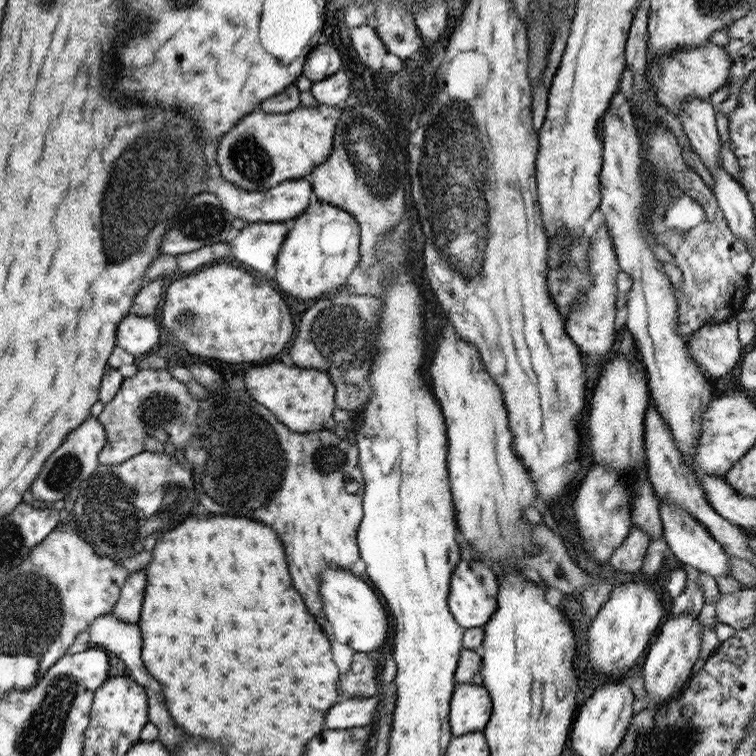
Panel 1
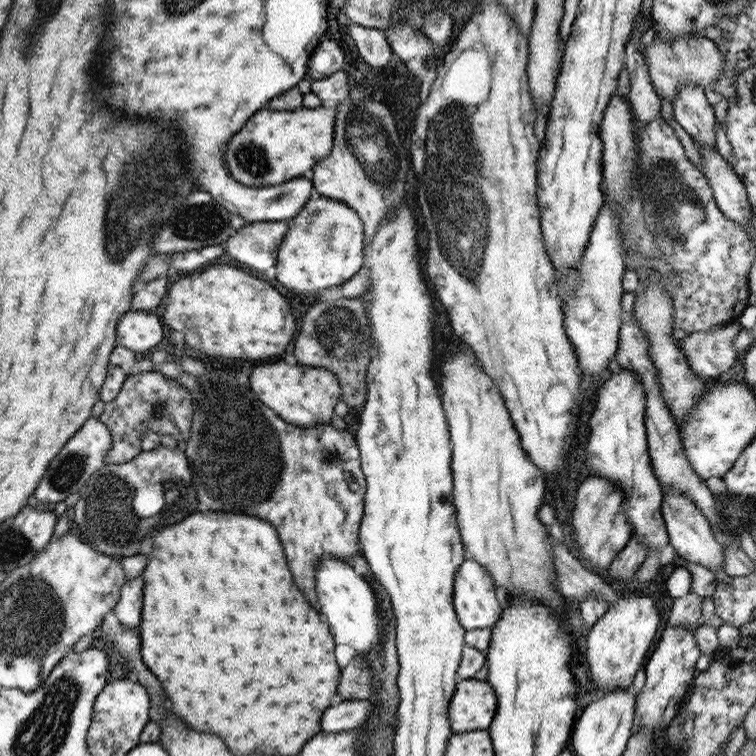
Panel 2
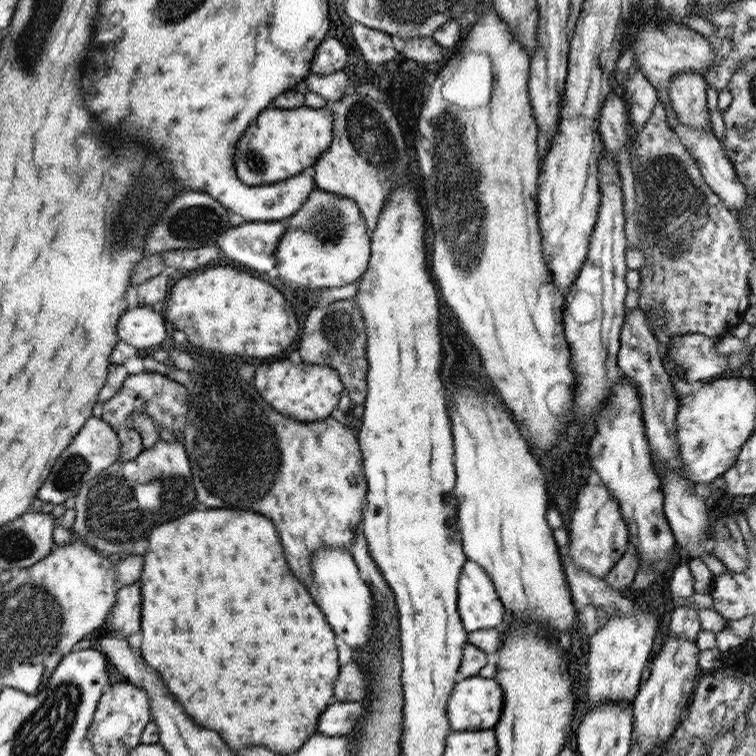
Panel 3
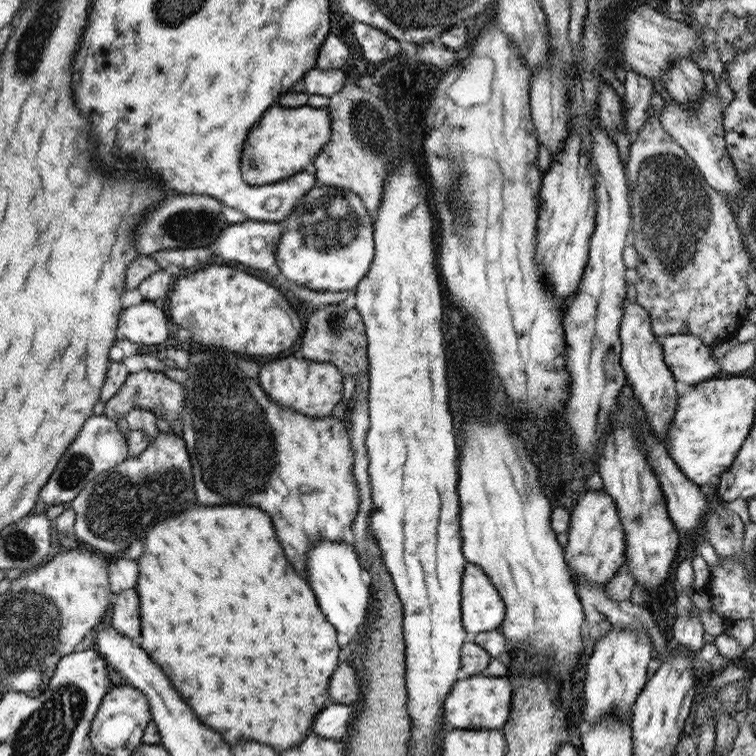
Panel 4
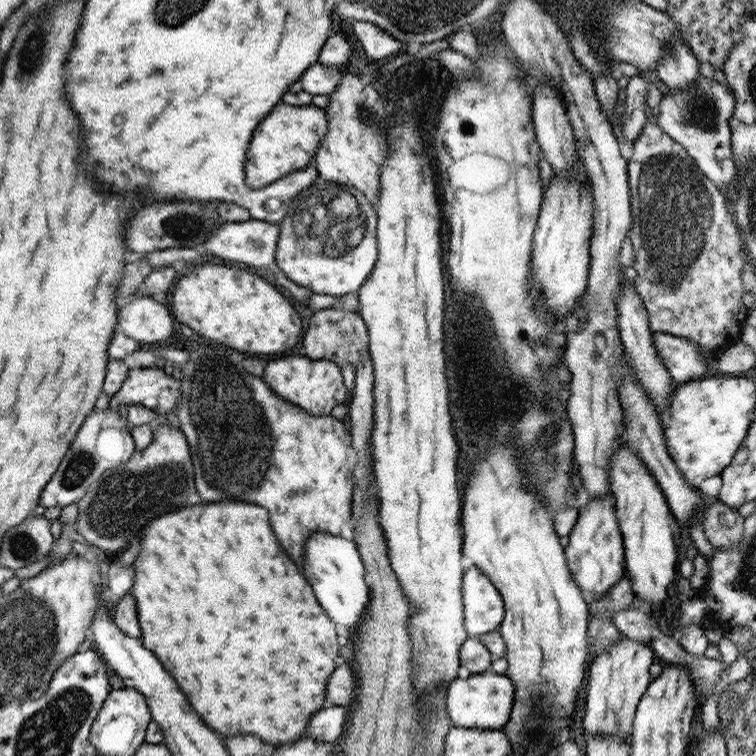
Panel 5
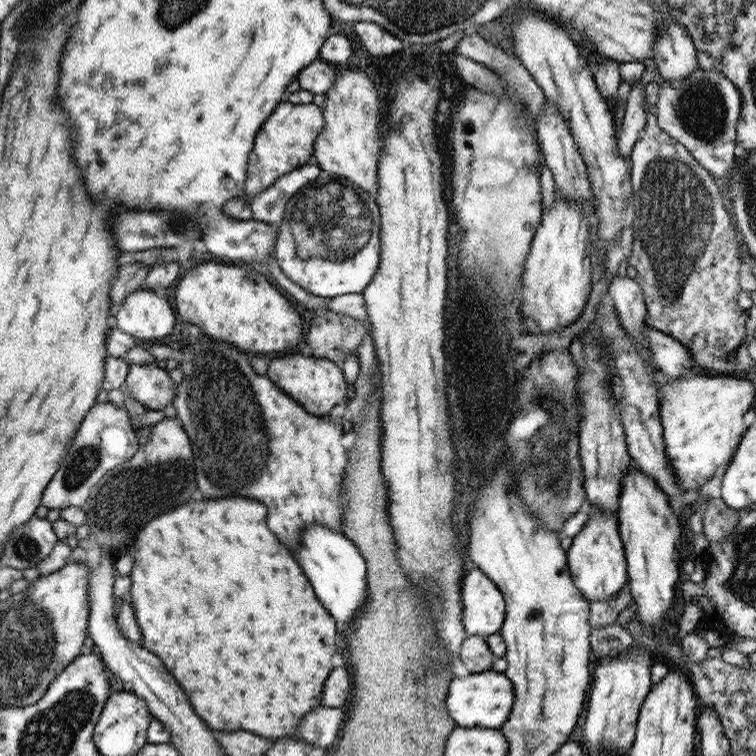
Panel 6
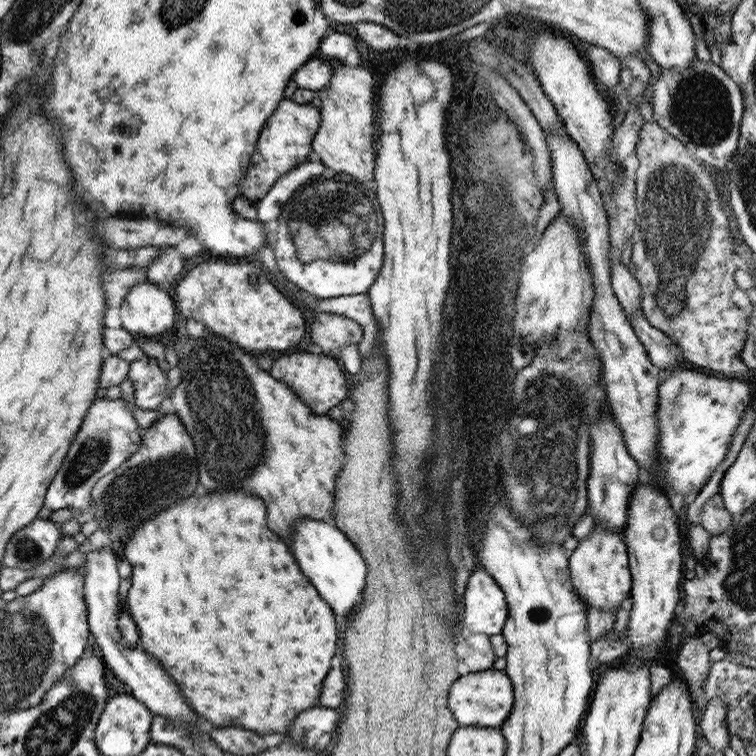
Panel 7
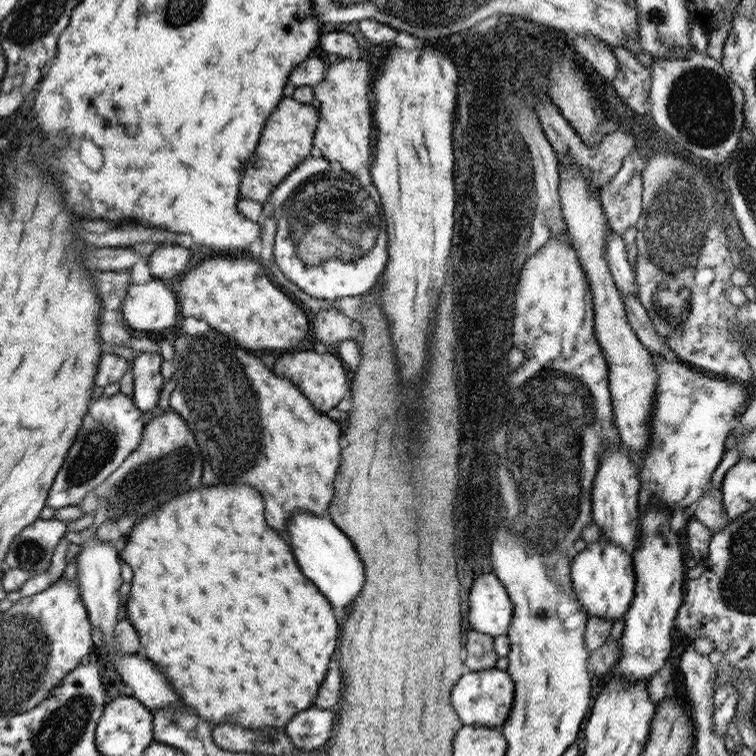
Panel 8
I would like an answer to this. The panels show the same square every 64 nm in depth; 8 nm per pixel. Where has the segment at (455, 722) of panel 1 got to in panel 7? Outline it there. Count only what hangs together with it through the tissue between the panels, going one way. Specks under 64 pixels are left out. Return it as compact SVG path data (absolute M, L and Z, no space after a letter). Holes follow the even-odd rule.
M489 669L459 676L449 688L447 705L459 727L500 728L511 713L514 702L513 684L505 671Z

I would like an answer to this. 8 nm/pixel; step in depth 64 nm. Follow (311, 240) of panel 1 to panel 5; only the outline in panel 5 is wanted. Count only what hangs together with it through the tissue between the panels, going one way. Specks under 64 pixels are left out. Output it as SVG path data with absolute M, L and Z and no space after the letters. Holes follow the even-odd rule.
M322 179L316 180L290 202L289 214L279 224L274 267L279 267L292 282L308 288L312 293L344 296L358 292L362 283L371 275L374 263L378 259L375 212L369 198L354 187L326 183Z

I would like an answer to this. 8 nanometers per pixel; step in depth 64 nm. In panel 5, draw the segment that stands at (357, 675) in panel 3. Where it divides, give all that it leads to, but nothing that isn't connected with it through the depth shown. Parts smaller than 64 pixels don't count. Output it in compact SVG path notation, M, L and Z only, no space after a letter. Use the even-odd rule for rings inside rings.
M344 664L344 666L338 666L334 670L334 674L330 676L330 682L328 682L328 690L326 690L326 702L324 706L344 706L353 702L356 695L357 682L352 670Z

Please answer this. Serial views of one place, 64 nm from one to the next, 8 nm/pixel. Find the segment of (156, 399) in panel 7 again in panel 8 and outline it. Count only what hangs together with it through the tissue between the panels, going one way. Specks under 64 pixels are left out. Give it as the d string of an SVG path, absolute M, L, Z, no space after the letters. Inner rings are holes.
M139 352L133 360L133 401L143 412L156 408L164 386L162 367L165 360L160 353Z

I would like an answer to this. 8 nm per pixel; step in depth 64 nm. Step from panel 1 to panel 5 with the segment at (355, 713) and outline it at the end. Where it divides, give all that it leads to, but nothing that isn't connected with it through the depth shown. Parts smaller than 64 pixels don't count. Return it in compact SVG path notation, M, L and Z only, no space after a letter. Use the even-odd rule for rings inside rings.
M336 706L336 708L324 708L324 710L318 710L308 728L306 728L306 734L303 738L314 738L323 743L338 743L344 733L347 722L350 718L350 712L347 709L348 706Z

